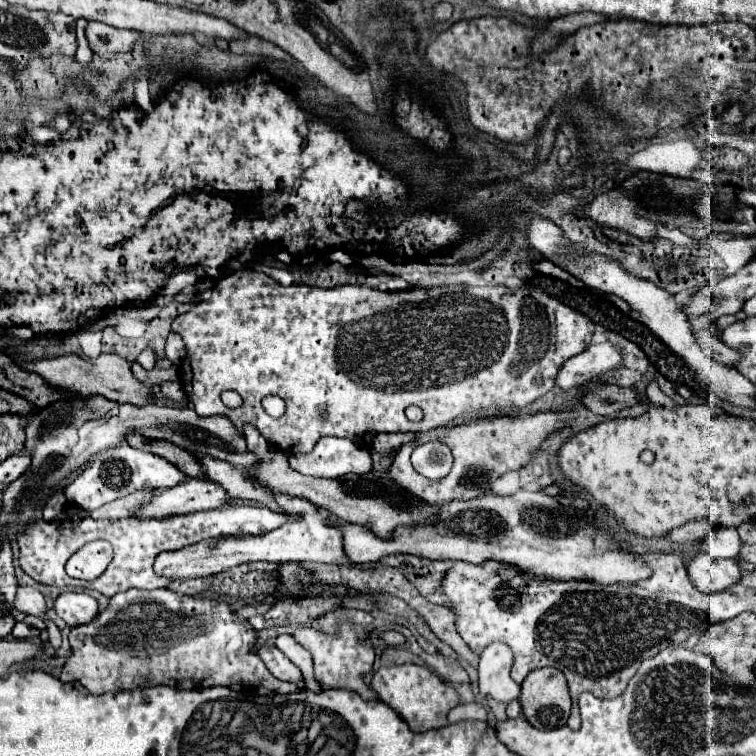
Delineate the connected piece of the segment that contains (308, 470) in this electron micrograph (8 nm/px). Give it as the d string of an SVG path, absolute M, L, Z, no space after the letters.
M323 438L317 442L313 452L289 456L289 466L305 476L339 478L351 472L369 472L371 454L361 450L357 444L343 442L339 438Z

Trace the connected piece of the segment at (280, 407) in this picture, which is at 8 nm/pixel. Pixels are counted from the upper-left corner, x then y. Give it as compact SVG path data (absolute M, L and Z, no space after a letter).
M267 396L262 401L264 410L272 417L281 417L286 409L285 402L278 396Z

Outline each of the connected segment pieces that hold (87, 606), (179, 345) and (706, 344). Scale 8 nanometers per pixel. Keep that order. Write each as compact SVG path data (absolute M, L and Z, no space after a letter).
M63 592L55 600L55 612L67 622L67 626L81 626L97 616L99 604L85 592Z
M171 332L169 334L169 338L167 338L167 358L173 362L173 364L177 364L181 358L183 358L183 352L185 352L185 348L183 348L183 340L175 334L175 332Z
M707 328L695 334L695 342L703 348L703 352L705 352L709 358L713 358L713 360L717 360L717 362L723 362L723 364L727 364L727 366L733 366L733 364L737 362L737 358L739 358L735 350L727 348L727 346L725 346L717 336L713 336Z

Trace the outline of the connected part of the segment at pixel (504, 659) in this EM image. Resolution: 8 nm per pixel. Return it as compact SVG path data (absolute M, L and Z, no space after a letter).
M489 644L479 658L479 688L497 702L519 698L519 684L511 680L511 650L505 644Z

